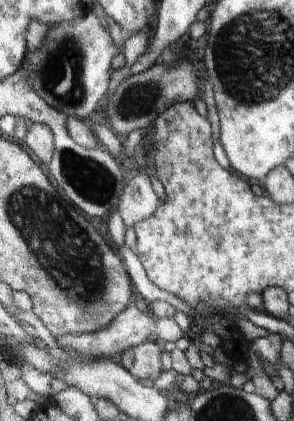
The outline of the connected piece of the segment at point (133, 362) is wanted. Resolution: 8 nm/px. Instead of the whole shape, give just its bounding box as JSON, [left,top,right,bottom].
[117,341,162,380]

